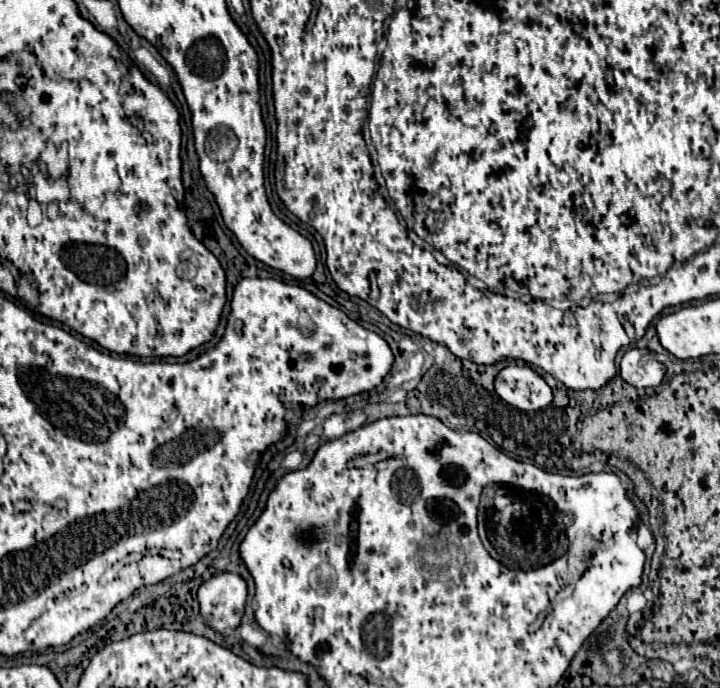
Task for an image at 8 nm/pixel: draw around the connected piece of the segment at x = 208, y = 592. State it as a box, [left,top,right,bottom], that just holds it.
[200,573,248,633]

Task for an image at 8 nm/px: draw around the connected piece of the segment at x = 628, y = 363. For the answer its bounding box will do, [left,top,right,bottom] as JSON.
[620,349,666,387]

